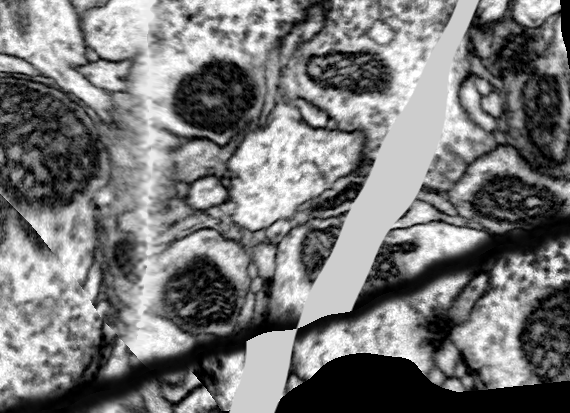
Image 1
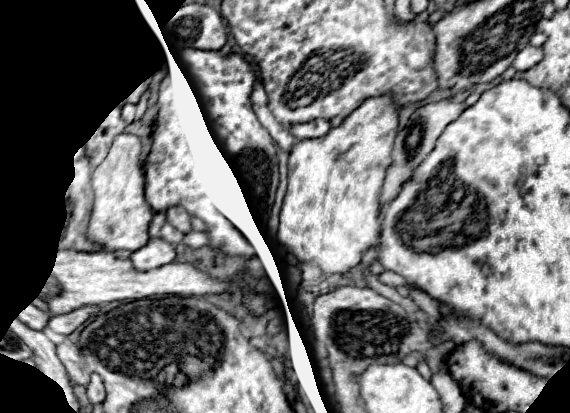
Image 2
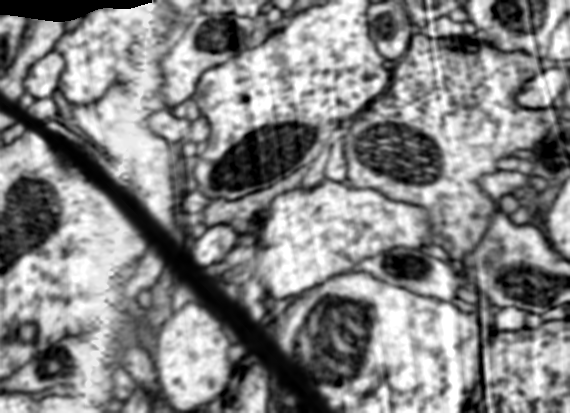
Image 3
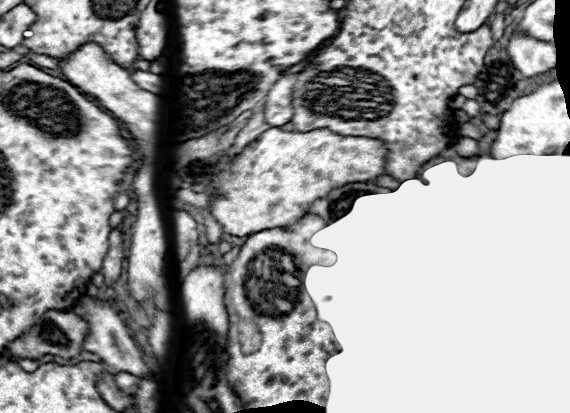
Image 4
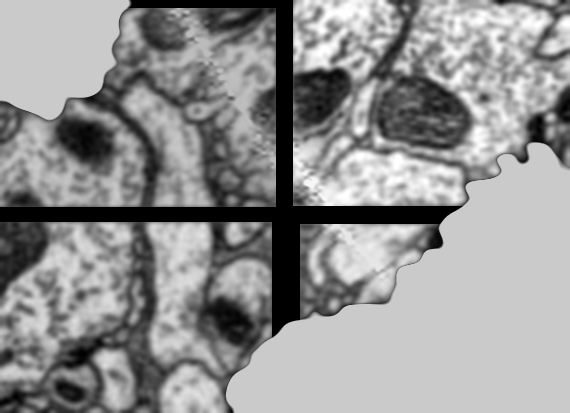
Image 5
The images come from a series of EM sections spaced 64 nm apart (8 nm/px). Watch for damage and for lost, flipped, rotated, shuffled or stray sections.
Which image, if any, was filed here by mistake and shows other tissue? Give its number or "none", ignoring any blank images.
none

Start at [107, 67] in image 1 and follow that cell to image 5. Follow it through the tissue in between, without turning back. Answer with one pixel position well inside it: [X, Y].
[200, 111]

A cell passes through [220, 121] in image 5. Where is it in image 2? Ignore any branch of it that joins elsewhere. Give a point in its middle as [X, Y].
[176, 215]

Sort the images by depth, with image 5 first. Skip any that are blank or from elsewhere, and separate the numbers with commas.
5, 4, 3, 2, 1

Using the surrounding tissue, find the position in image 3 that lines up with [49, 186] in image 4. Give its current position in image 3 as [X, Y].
[99, 217]

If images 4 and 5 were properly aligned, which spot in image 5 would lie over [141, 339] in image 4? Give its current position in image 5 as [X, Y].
[146, 382]

